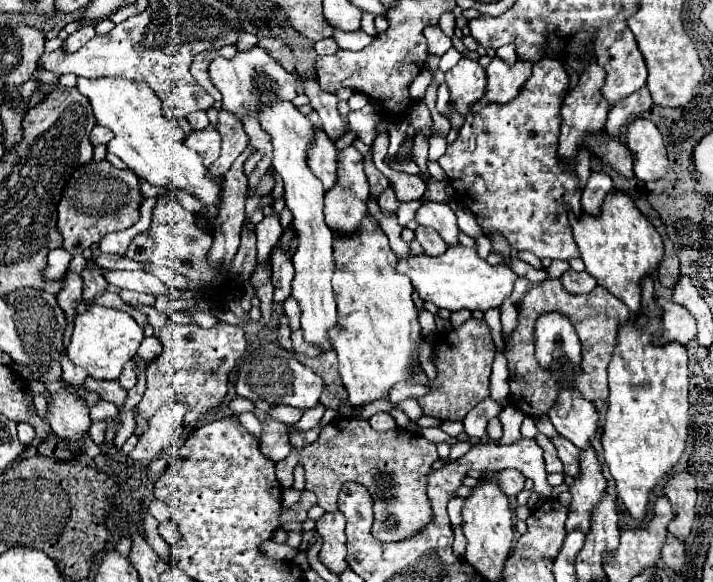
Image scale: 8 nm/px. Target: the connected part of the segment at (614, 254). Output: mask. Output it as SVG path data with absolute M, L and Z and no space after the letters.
M609 192L601 206L601 216L571 216L571 228L587 272L597 280L599 286L619 298L631 310L631 314L639 314L641 280L657 272L663 258L663 242L653 224L637 210L629 196Z

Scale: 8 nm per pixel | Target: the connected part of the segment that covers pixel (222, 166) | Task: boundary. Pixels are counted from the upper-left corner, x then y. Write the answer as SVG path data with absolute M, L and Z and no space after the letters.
M225 110L219 112L219 126L217 126L223 144L221 144L221 156L213 162L213 166L209 170L213 170L213 174L225 174L229 170L229 166L233 164L233 160L249 146L249 138L243 130L243 124L239 118L233 118L233 114L225 114Z

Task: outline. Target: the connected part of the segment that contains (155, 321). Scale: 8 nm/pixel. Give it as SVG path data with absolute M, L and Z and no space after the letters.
M137 306L135 309L147 315L149 323L154 329L154 336L159 339L160 330L166 322L167 317L164 314L159 314L154 306Z

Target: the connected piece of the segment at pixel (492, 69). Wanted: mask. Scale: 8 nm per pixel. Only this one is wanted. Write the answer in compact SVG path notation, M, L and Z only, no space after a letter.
M493 58L493 62L487 68L485 96L479 102L475 102L471 110L481 110L491 102L495 104L511 102L519 94L519 88L525 84L529 74L531 66L525 66L525 62L517 62L513 68L509 68L501 58Z

